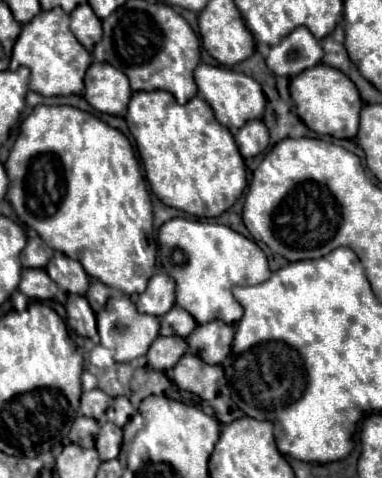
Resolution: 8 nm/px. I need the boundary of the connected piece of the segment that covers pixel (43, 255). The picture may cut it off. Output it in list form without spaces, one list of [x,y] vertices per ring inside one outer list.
[[[32,237],[32,239],[28,239],[28,245],[24,247],[20,261],[24,267],[40,267],[42,269],[48,265],[52,253],[54,251],[40,237]]]

